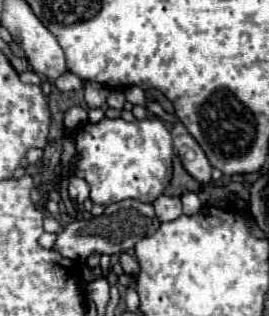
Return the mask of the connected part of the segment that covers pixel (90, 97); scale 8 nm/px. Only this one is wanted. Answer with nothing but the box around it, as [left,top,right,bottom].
[85,82,109,108]

